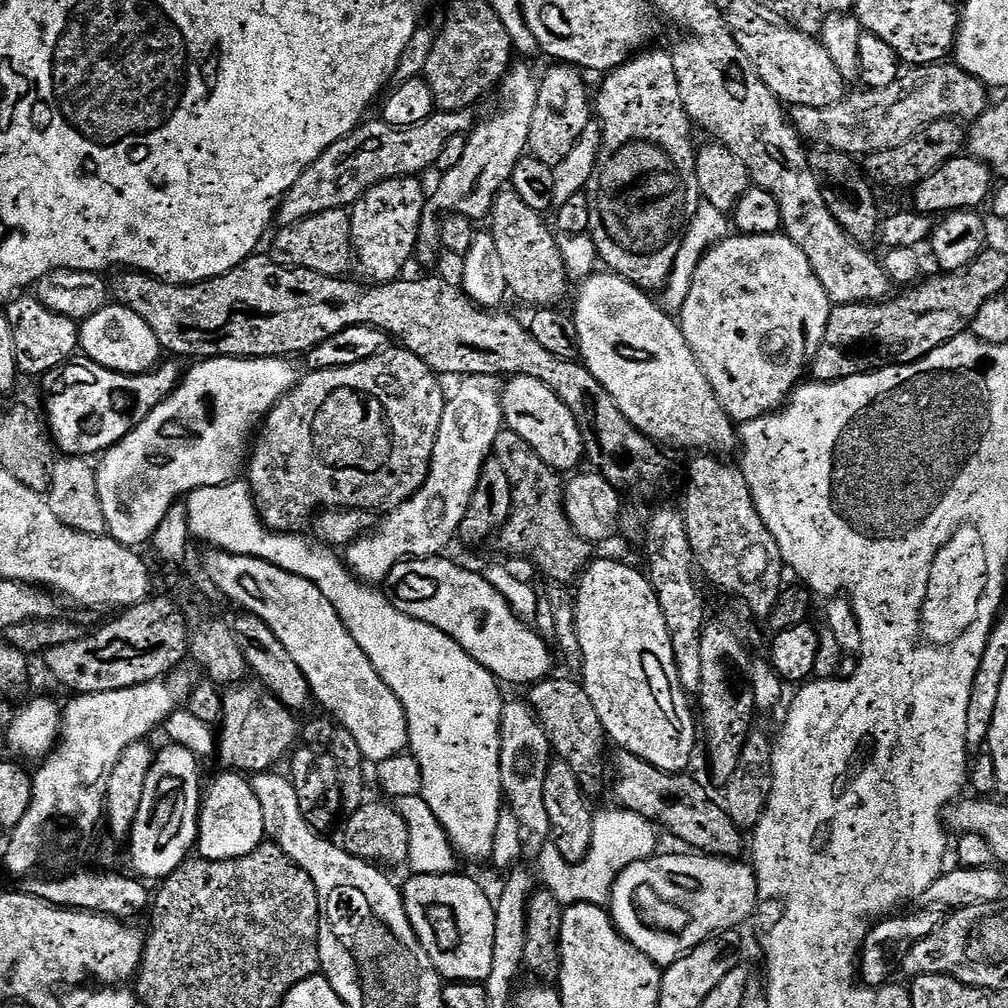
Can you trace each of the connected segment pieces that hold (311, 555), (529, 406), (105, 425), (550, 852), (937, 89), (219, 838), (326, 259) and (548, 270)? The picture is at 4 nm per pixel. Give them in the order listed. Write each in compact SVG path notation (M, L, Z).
M237 478L231 483L195 489L186 496L186 503L188 506L191 535L196 540L197 538L205 540L206 543L212 544L208 546L211 546L213 549L222 552L232 552L236 556L253 556L254 558L269 560L271 564L278 565L282 570L286 570L290 574L305 576L307 580L314 582L314 586L318 586L318 590L322 590L322 594L326 594L326 598L330 598L330 606L334 606L334 610L338 610L338 614L342 618L346 630L350 630L354 642L358 642L358 646L362 646L366 658L370 658L370 662L374 666L374 670L378 670L382 682L386 682L386 686L390 686L390 690L394 690L398 702L402 702L402 706L406 710L410 752L411 755L416 757L416 761L420 763L424 778L424 790L422 793L424 801L434 810L434 814L438 818L440 825L448 831L448 837L461 857L473 856L476 860L482 859L483 856L491 857L496 847L496 827L500 821L502 801L505 799L504 787L502 786L502 774L500 773L500 719L504 713L505 701L503 699L500 700L501 685L498 683L496 677L491 676L477 660L470 658L470 654L466 654L466 650L462 650L462 646L458 646L458 642L454 642L454 638L450 638L442 630L438 630L426 622L402 614L402 610L395 608L392 605L392 601L388 599L387 595L379 587L373 586L353 575L347 563L341 557L340 560L336 557L339 555L335 551L329 550L324 546L317 546L315 543L312 545L310 541L303 540L300 534L271 531L268 525L261 520L260 509L256 507L251 487L243 479Z
M533 376L511 377L503 385L500 401L504 407L505 425L521 436L543 462L561 474L581 467L580 459L583 461L586 456L581 421L576 420L566 402L562 402L562 398L546 386L546 382L538 382L538 378Z
M165 359L159 366L153 368L151 372L143 372L137 376L125 372L115 372L106 366L91 362L65 364L63 368L59 369L58 375L55 377L57 380L56 385L52 388L52 397L48 400L48 412L46 408L46 419L57 449L69 456L92 458L95 457L95 452L103 454L109 448L115 447L120 440L134 431L155 410L156 406L167 399L180 383L182 369L180 370L179 362L167 360Z
M612 806L609 812L597 811L594 815L594 838L588 851L588 857L580 864L566 862L556 846L550 846L540 856L540 874L544 878L543 887L553 892L560 903L570 904L599 904L609 903L612 888L617 878L634 862L646 860L649 856L657 855L656 848L657 825L647 816L628 809Z
M952 62L916 66L888 87L863 91L849 91L843 100L822 109L793 107L790 123L805 141L816 140L812 142L837 148L853 158L863 158L870 152L902 146L927 124L938 120L975 121L990 106L988 92L978 86L977 79Z
M231 770L221 771L204 794L197 836L199 855L210 861L226 861L252 853L265 841L265 816L251 781Z
M331 208L330 210L320 211L316 215L308 216L300 220L292 227L280 228L277 231L270 255L279 265L287 268L312 269L316 273L326 274L327 276L345 275L348 266L354 262L354 249L352 246L352 217L347 209Z
M511 190L500 192L496 196L496 201L492 203L490 213L490 231L494 238L494 246L498 246L498 254L502 258L502 267L506 273L506 282L508 283L509 293L520 300L526 300L533 306L556 306L559 300L568 292L568 282L570 283L570 275L567 266L564 264L563 255L560 253L558 236L548 224L541 213L530 210L530 206L526 206L526 202L522 202L522 198L518 198L518 194Z

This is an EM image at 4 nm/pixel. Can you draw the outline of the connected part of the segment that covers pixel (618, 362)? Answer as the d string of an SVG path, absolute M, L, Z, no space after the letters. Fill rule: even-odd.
M611 270L603 271L588 276L579 285L580 297L576 300L574 319L580 340L579 359L584 367L594 374L594 378L598 378L598 382L602 382L602 386L606 386L610 398L618 402L618 410L626 414L629 422L653 440L673 440L678 447L696 448L692 450L700 454L728 454L724 452L732 452L735 448L737 451L737 425L718 402L679 323L659 303L656 305L645 289L625 276L618 276Z

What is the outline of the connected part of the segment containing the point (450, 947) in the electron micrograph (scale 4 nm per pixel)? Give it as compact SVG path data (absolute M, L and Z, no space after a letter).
M415 874L409 875L409 880L402 884L402 895L404 897L404 908L408 911L416 937L422 942L424 949L430 954L430 958L434 962L434 966L440 971L441 977L445 981L487 981L490 974L490 968L494 966L494 934L496 933L496 910L493 901L488 901L488 896L471 880L468 876L460 876L461 874L449 874L447 876L418 876Z

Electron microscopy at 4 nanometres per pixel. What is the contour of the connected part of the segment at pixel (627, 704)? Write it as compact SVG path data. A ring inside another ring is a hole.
M596 558L575 585L576 625L584 655L582 683L586 694L590 694L590 702L594 702L594 710L598 710L605 736L613 745L617 744L617 749L634 754L667 772L684 772L696 752L698 716L696 712L696 716L692 713L688 705L689 693L680 684L674 646L651 579L638 569L621 561Z

